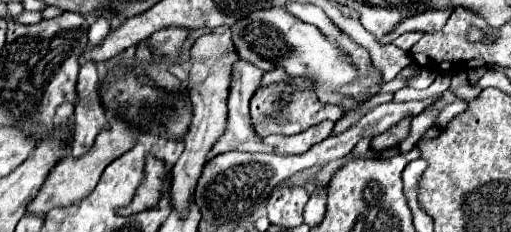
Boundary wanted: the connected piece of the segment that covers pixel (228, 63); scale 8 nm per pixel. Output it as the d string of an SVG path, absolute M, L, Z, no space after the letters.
M214 30L208 34L202 34L190 48L190 78L188 78L188 90L190 90L190 102L192 102L192 124L184 136L186 148L176 162L172 170L172 204L180 214L188 214L192 196L196 190L196 184L200 180L200 174L206 166L208 154L214 148L214 144L220 140L220 136L226 132L228 124L228 94L230 94L230 82L232 82L232 68L240 60L234 42L232 42L232 30Z

